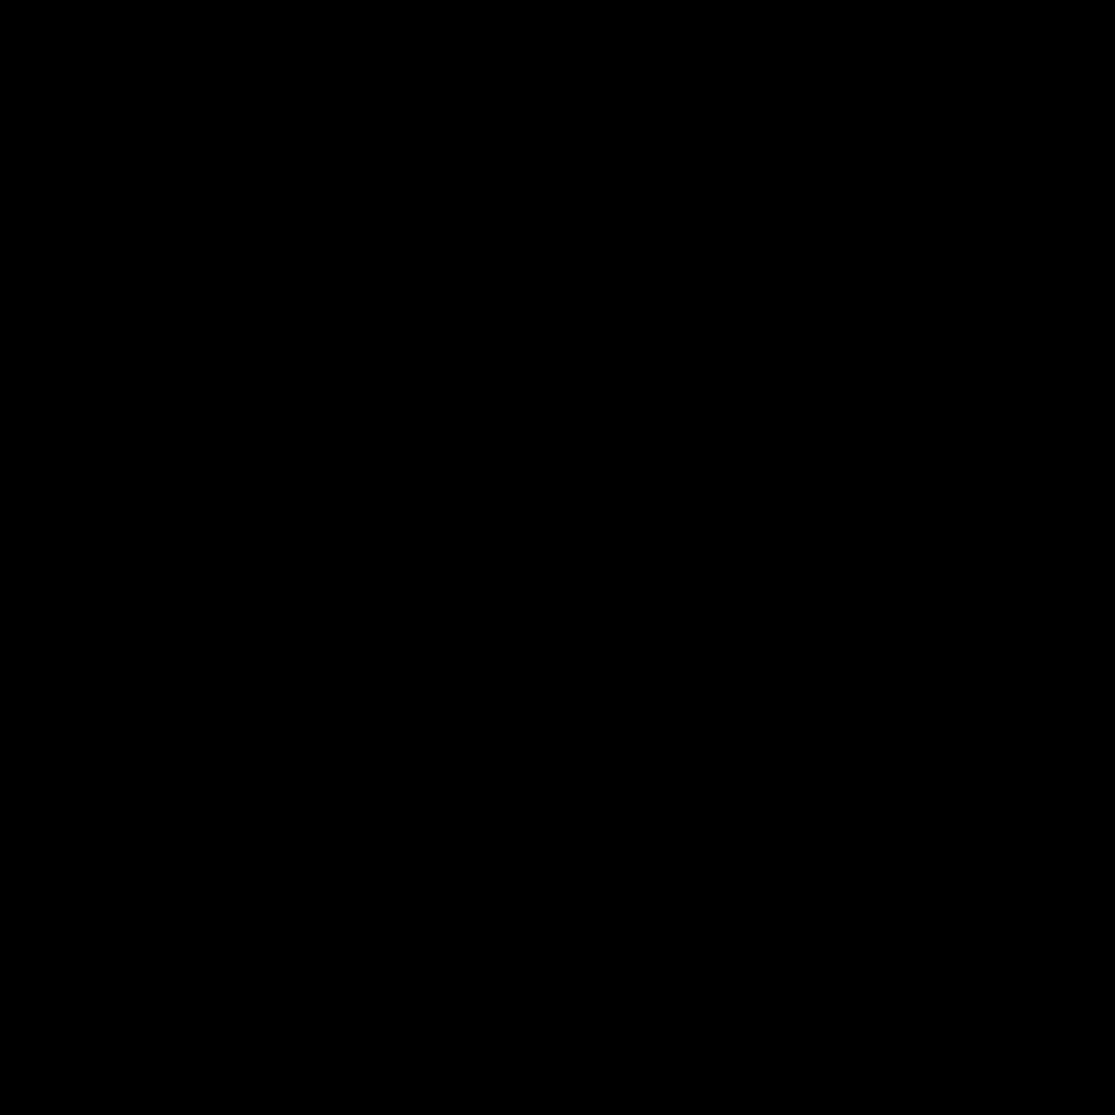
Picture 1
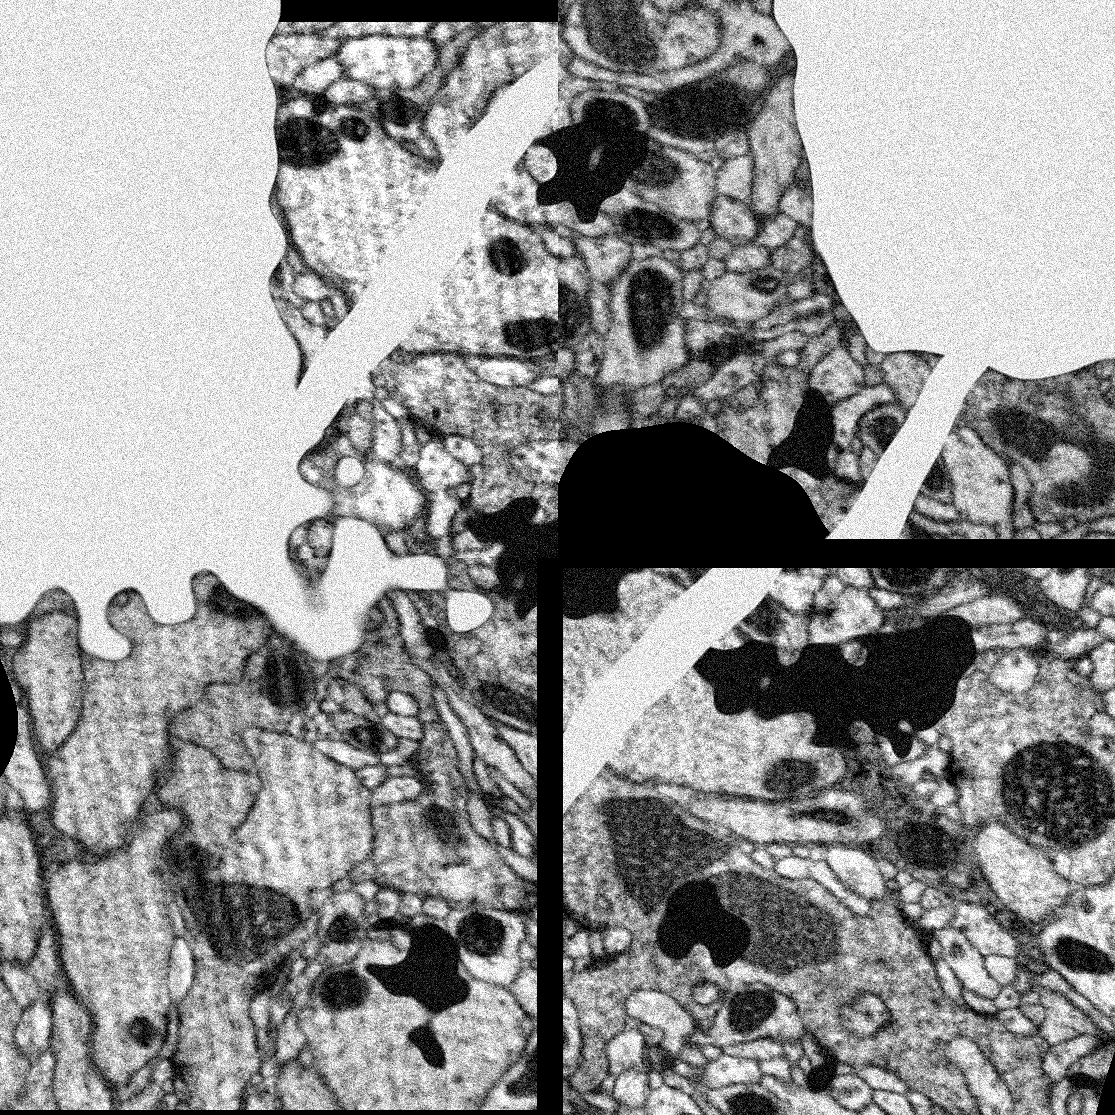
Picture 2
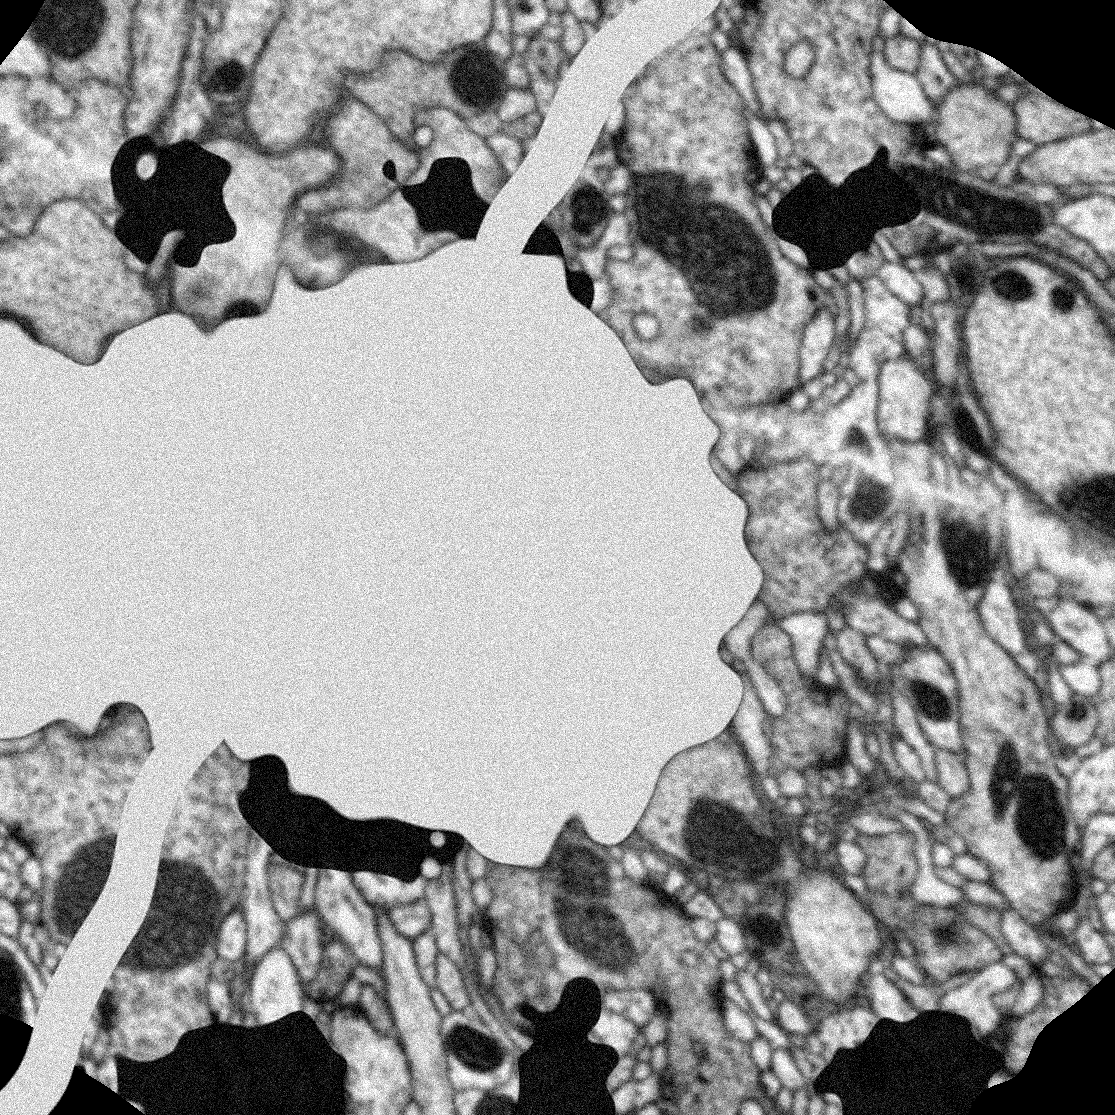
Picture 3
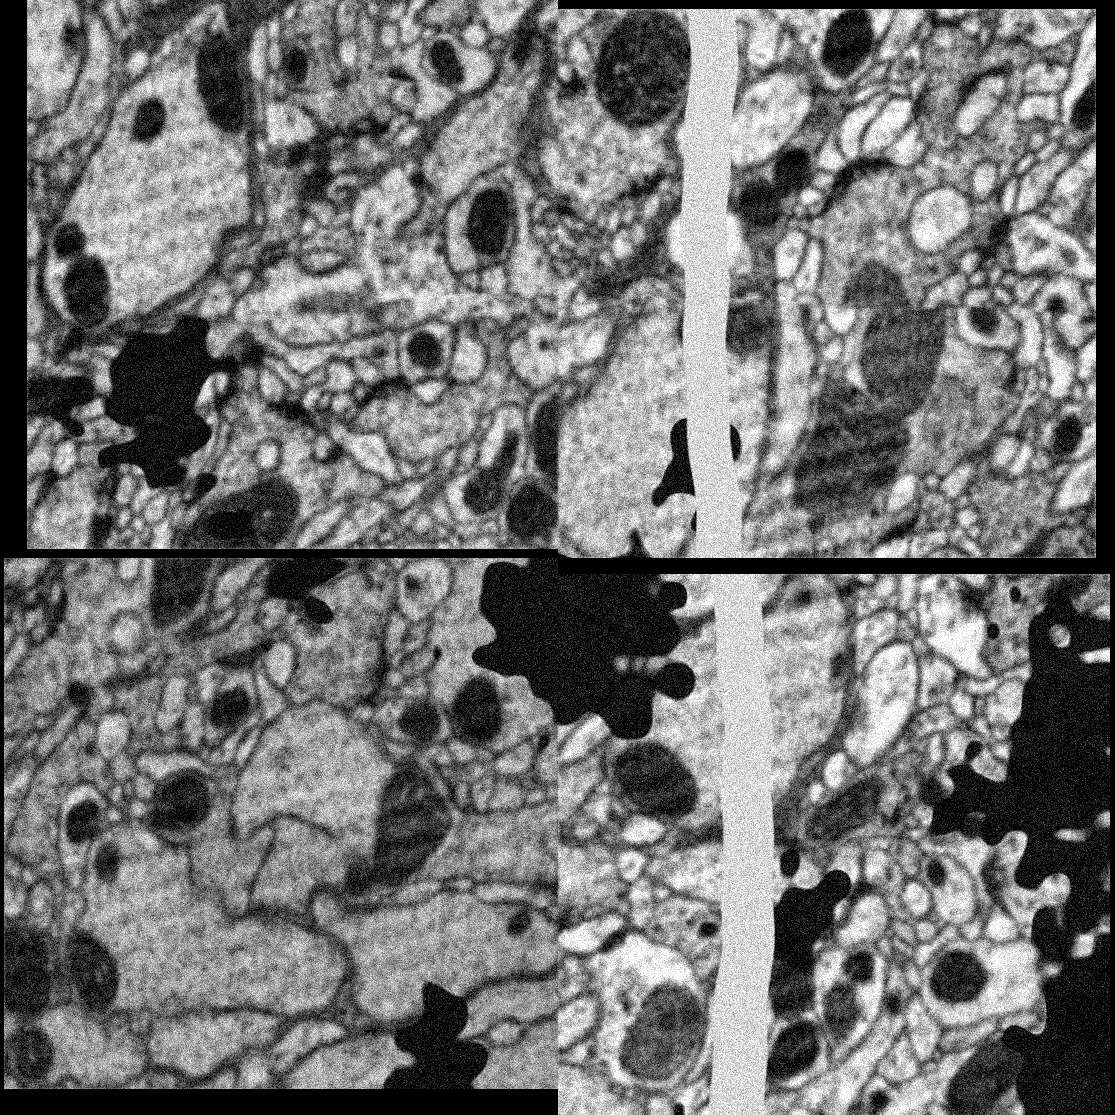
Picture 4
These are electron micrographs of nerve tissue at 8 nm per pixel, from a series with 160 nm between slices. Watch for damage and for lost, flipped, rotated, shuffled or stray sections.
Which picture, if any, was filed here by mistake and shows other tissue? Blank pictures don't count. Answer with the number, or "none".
none

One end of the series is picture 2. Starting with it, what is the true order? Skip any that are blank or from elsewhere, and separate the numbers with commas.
2, 4, 3

